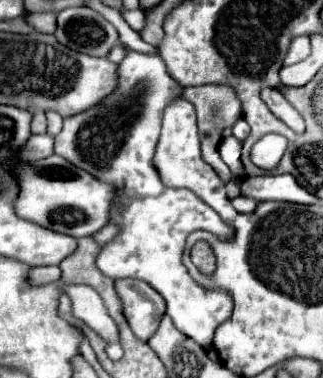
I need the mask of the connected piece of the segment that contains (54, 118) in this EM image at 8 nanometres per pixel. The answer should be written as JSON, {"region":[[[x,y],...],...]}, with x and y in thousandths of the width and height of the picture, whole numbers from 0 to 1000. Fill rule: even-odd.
{"region":[[[146,299],[146,320],[152,320],[152,336],[146,336],[146,352],[158,362],[170,362],[183,347],[189,347],[189,331],[195,331],[195,310],[183,299]]]}

